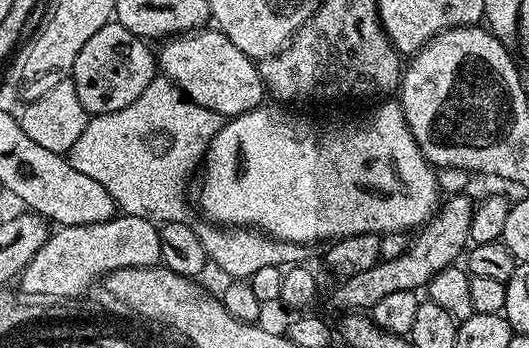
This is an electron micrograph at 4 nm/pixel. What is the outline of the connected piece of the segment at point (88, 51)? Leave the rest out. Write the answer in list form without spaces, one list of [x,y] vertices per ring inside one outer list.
[[[112,20],[106,22],[101,32],[96,32],[86,42],[81,52],[77,52],[70,77],[75,81],[77,96],[88,115],[117,112],[133,104],[133,100],[137,100],[137,96],[149,88],[157,76],[157,58],[147,46],[150,45],[144,39],[129,32],[129,28],[125,28],[118,20]]]

